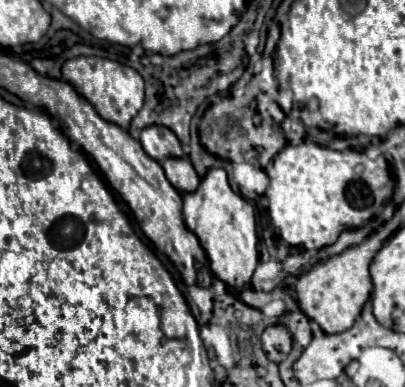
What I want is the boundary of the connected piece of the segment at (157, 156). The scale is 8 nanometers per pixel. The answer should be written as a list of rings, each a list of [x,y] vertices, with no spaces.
[[[144,128],[140,142],[144,152],[156,162],[164,162],[166,158],[182,158],[182,146],[174,132],[168,132],[168,128]]]

